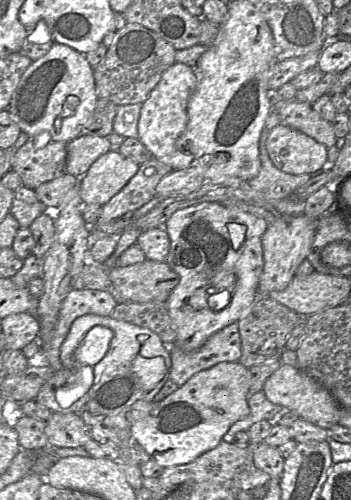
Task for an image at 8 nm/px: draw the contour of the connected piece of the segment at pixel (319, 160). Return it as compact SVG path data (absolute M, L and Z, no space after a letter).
M283 123L270 130L266 149L276 168L293 175L318 171L327 161L325 145Z

